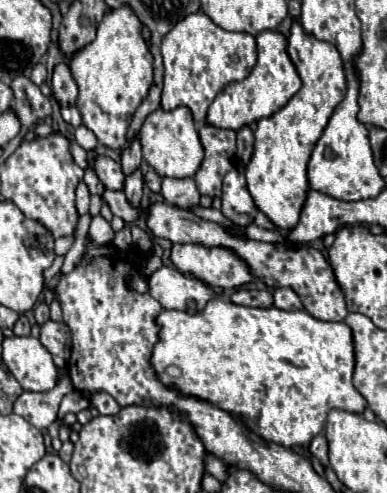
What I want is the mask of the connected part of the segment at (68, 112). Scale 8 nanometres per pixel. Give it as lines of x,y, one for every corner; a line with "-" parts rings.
66,107
62,109
62,117
66,123
70,123
72,127
80,127
82,125
82,117
80,117
80,111
76,107

